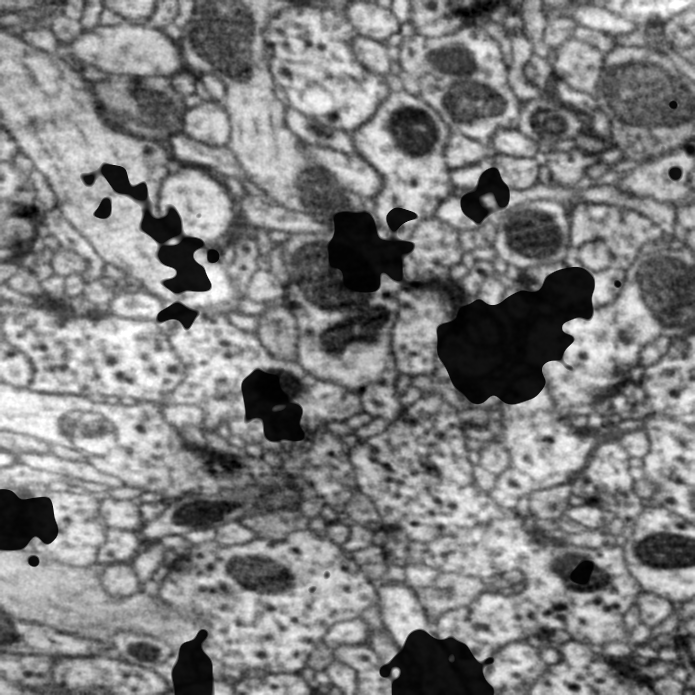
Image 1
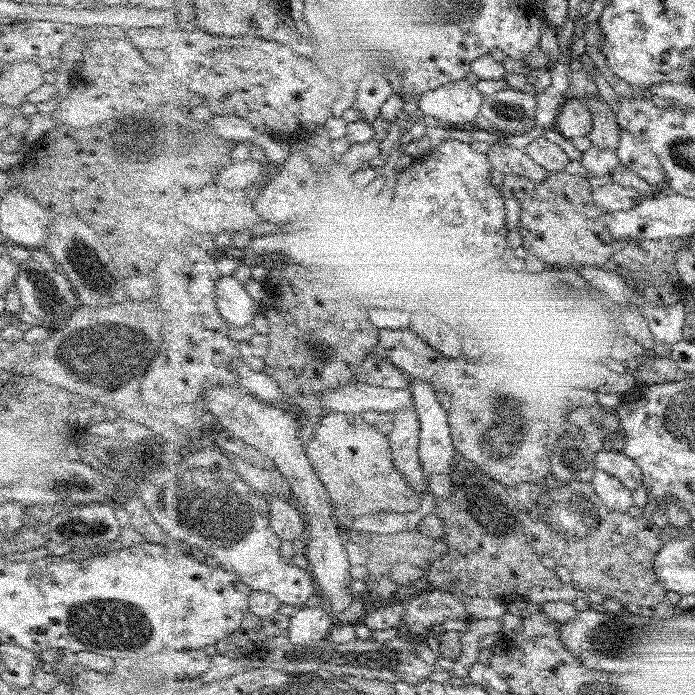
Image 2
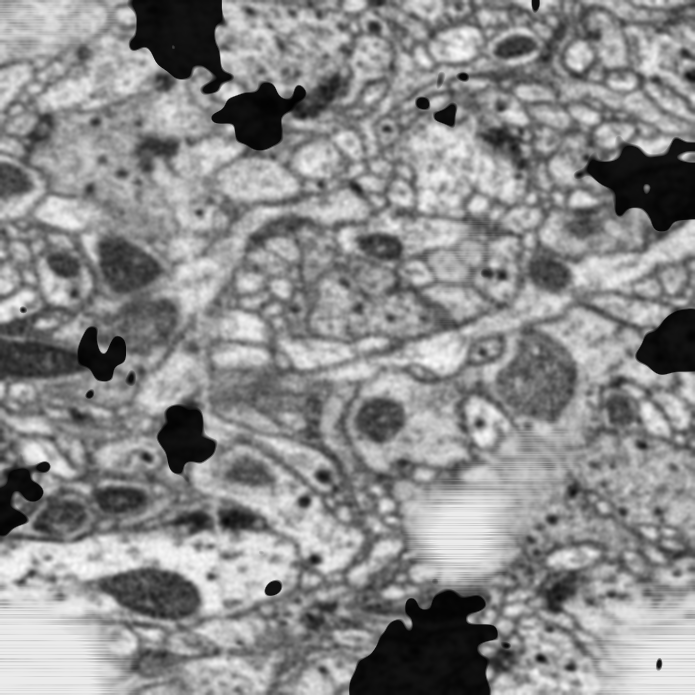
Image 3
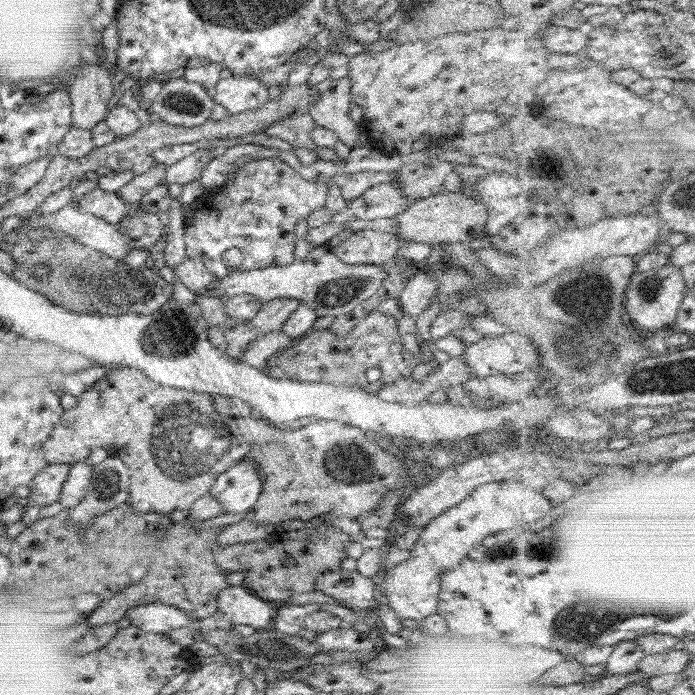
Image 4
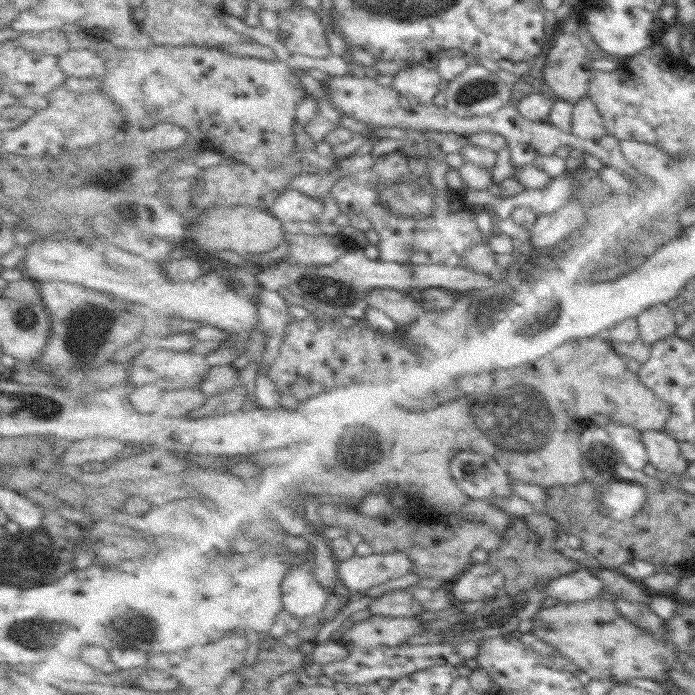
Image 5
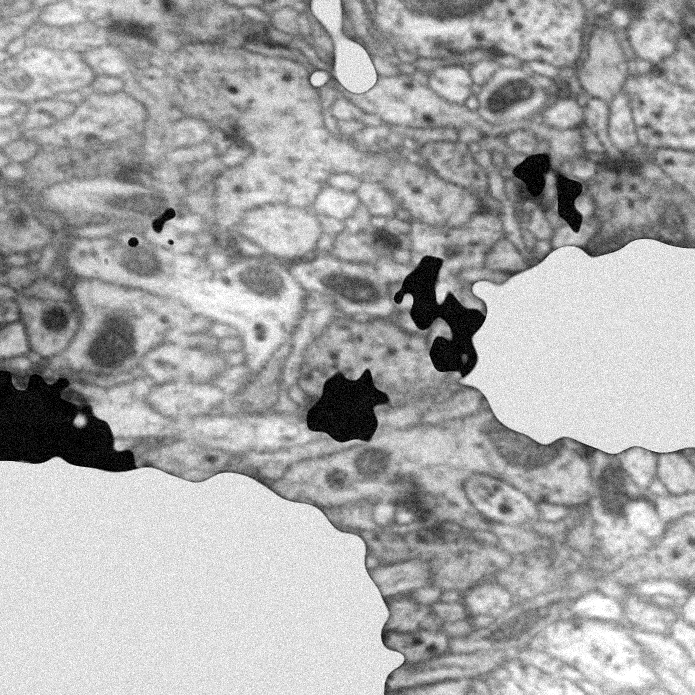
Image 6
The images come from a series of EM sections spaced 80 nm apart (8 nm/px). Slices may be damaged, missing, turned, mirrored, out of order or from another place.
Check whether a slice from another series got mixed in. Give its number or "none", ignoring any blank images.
1

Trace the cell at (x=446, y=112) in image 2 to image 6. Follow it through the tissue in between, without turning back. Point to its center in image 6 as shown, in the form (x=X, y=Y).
(x=454, y=83)

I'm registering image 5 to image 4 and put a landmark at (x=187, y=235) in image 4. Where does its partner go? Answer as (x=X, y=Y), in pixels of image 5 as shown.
(x=481, y=224)

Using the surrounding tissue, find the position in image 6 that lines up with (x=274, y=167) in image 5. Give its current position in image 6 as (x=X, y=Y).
(x=304, y=166)

